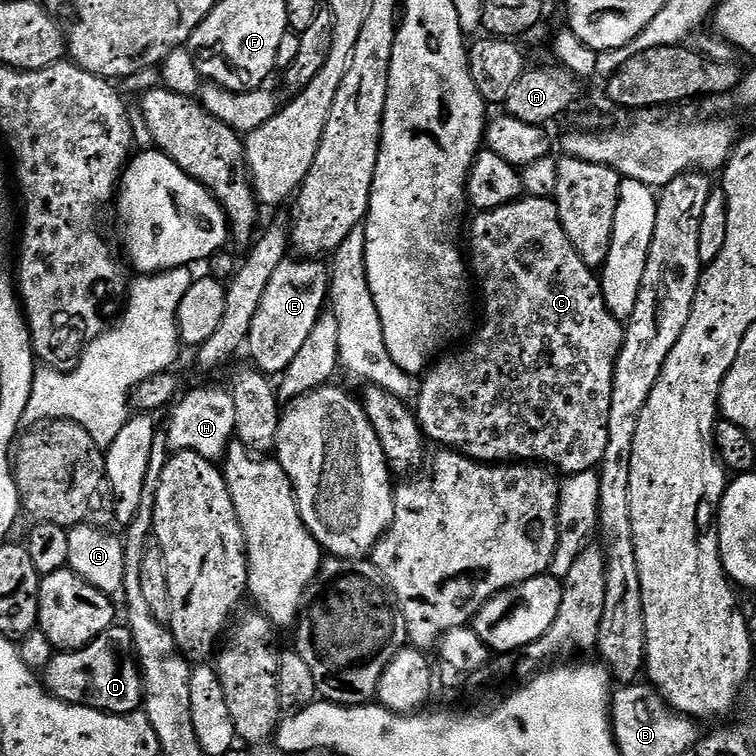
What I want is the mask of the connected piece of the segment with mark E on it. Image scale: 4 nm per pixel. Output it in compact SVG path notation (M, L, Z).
M287 258L278 266L278 270L270 277L269 285L258 305L258 312L254 315L253 324L246 343L246 352L252 355L251 363L269 377L279 377L281 372L294 362L298 350L302 350L306 338L310 338L310 330L314 330L314 322L318 322L320 313L325 311L330 300L330 268L327 263L316 258Z

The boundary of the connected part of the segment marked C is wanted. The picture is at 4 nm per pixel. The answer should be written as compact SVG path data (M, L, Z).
M521 198L513 200L511 204L503 204L501 208L481 211L476 217L478 217L477 220L472 224L470 268L478 281L479 291L480 288L484 291L484 329L477 334L476 341L469 348L464 348L461 352L454 353L453 356L445 355L437 359L423 373L418 384L418 395L415 397L416 404L414 403L420 430L431 443L433 440L434 443L440 444L436 446L443 446L448 450L459 450L463 456L469 456L471 460L539 462L561 473L562 471L577 472L577 474L591 472L606 454L606 438L610 430L612 379L616 373L616 356L620 352L620 345L624 342L624 328L621 321L617 320L606 306L604 289L597 273L588 268L586 262L582 262L582 258L578 258L578 250L574 250L570 238L566 238L566 230L560 221L555 199Z

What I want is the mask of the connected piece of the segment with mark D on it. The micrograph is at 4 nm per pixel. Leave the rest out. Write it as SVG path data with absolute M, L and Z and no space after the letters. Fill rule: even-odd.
M127 626L107 628L98 638L91 640L77 652L57 651L52 661L42 673L42 683L49 694L67 704L82 704L99 712L109 712L111 716L127 716L135 712L144 702L144 684L140 672L140 663L136 657L134 638Z

